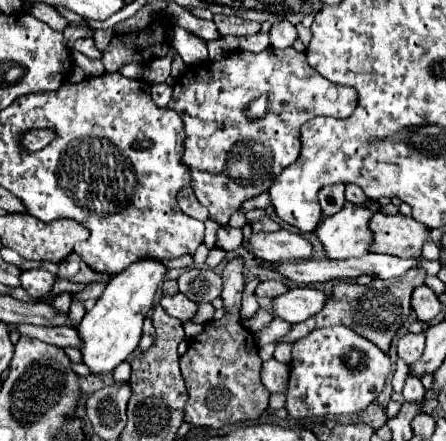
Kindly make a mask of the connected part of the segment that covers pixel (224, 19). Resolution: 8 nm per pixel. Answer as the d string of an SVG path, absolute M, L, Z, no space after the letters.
M214 16L214 24L222 36L250 36L260 32L258 22L248 22L238 16Z

